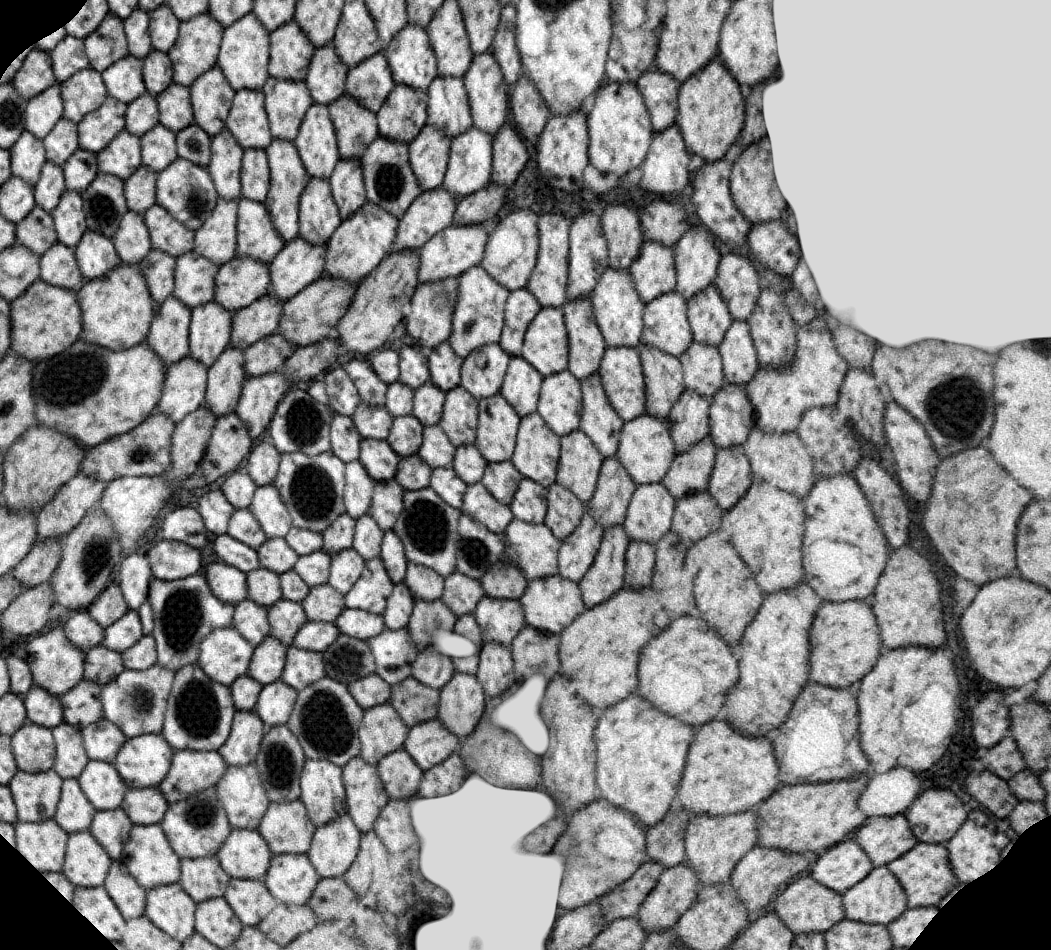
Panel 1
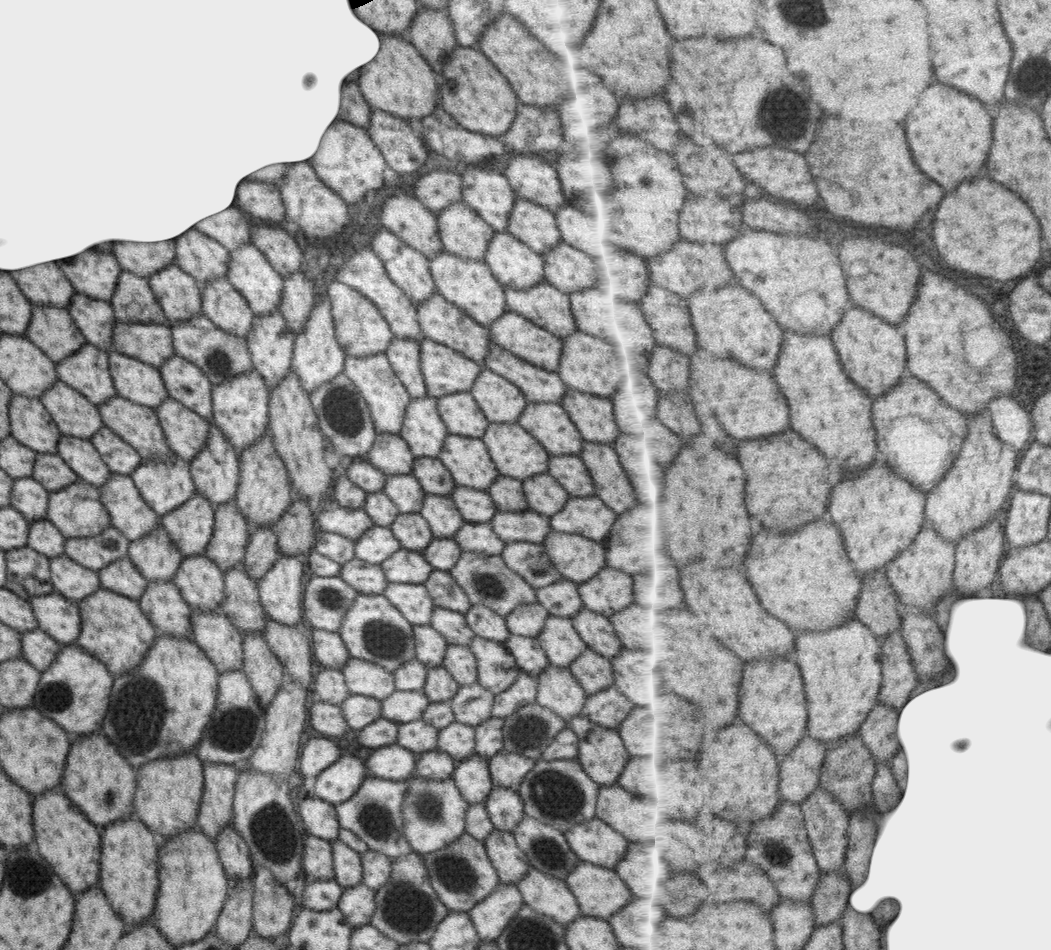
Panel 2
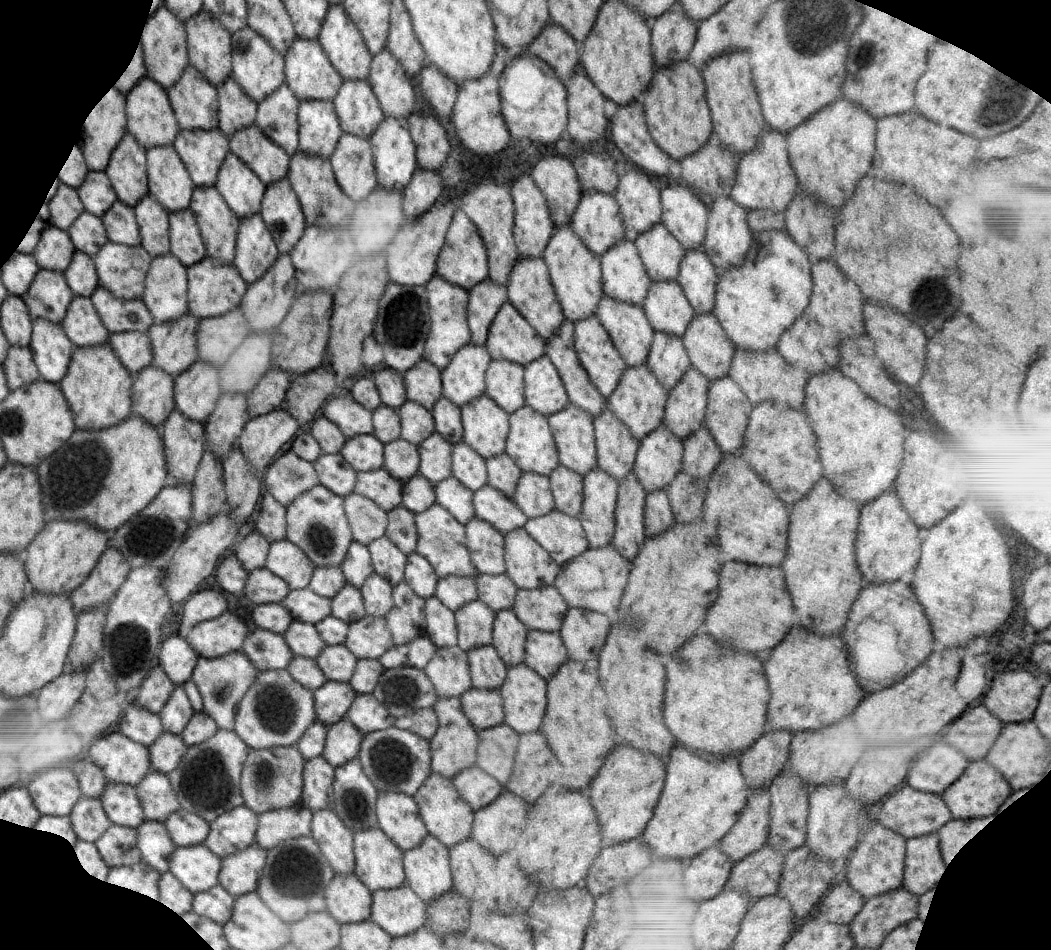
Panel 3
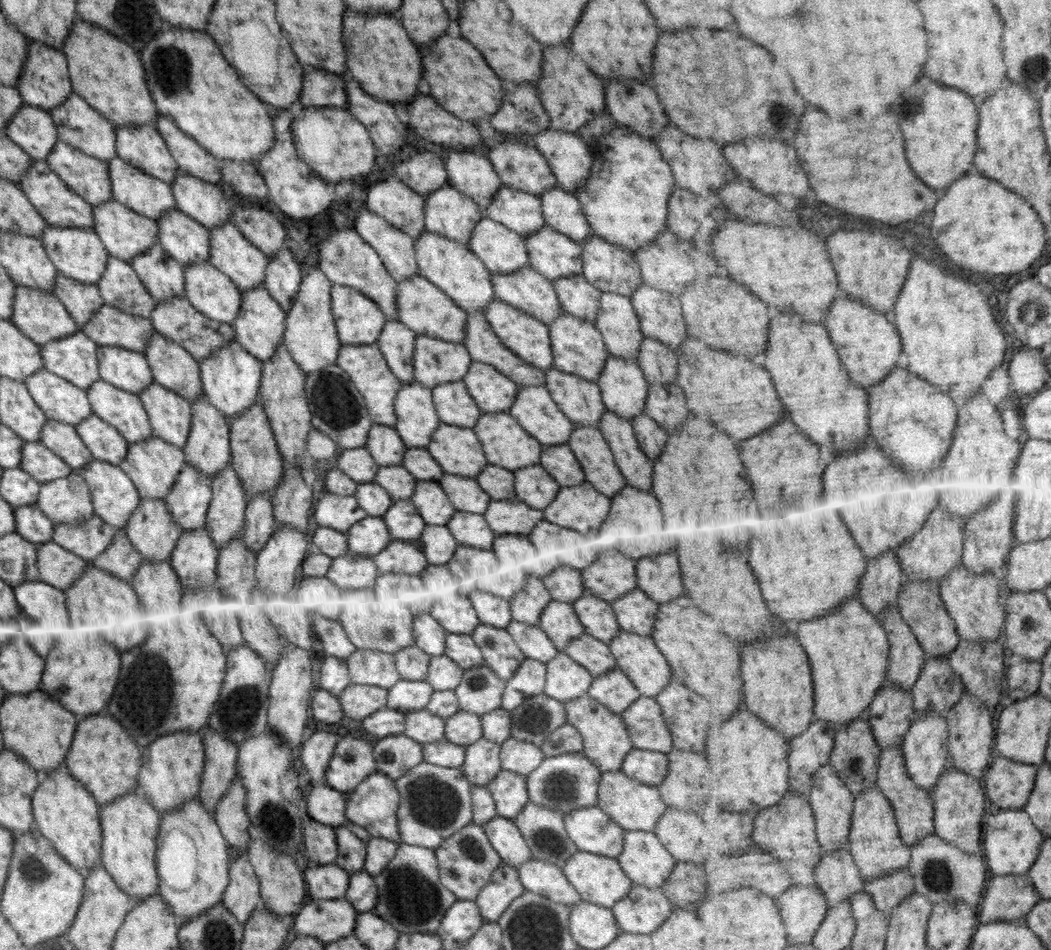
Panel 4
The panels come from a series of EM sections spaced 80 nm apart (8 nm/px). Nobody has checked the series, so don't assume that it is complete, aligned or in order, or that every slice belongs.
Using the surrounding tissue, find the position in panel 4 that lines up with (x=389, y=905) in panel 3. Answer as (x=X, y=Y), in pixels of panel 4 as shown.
(x=632, y=914)

